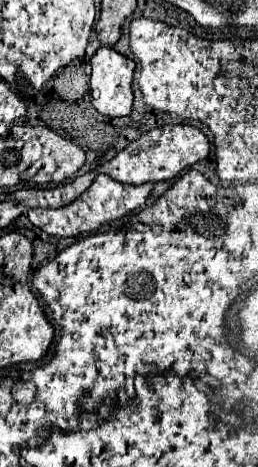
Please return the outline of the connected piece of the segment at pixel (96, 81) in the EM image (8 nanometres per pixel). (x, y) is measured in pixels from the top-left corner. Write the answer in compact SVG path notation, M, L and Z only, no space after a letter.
M102 45L90 59L92 105L108 117L126 117L132 111L132 75L136 63L112 47Z

